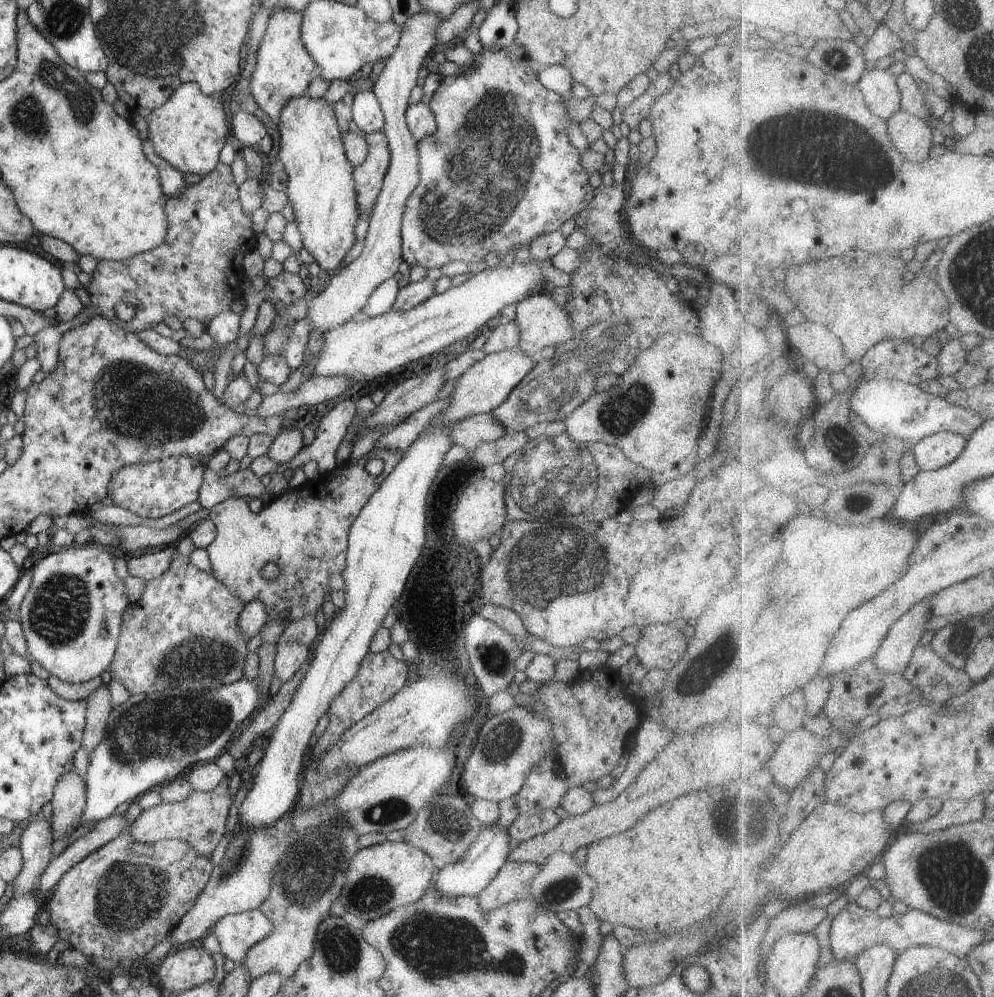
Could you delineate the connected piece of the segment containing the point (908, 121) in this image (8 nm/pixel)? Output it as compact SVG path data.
M904 108L888 121L893 141L905 156L914 162L926 162L934 148L934 127Z

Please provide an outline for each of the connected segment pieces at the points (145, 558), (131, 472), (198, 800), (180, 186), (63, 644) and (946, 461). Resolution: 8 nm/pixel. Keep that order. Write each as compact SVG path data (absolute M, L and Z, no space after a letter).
M175 546L165 547L159 552L147 552L138 556L127 557L127 568L130 576L148 582L162 576L170 566Z
M173 456L149 463L126 465L113 472L107 484L107 496L114 505L130 510L132 514L148 520L156 520L199 500L199 488L203 485L206 460L191 456Z
M226 776L214 790L203 793L192 791L191 795L179 803L160 803L143 810L134 820L128 833L139 843L155 843L166 839L178 839L192 845L201 855L212 856L212 852L222 836L227 832L226 818L235 797L228 793Z
M143 140L143 151L146 158L159 170L161 185L166 196L179 197L188 186L184 180L183 172L176 170L169 162L166 162L156 151L152 141Z
M94 543L85 545L72 544L67 549L63 548L62 552L52 553L46 556L30 569L32 584L20 608L17 610L17 620L21 622L29 654L49 672L50 676L59 678L67 683L83 683L96 677L104 677L106 673L105 670L109 668L110 663L114 660L118 637L121 631L123 612L129 603L128 598L126 598L126 588L124 587L123 581L116 576L116 572L114 571L114 560L114 553L108 547L102 547Z
M946 431L914 444L914 451L922 471L935 471L956 462L969 443L969 438Z

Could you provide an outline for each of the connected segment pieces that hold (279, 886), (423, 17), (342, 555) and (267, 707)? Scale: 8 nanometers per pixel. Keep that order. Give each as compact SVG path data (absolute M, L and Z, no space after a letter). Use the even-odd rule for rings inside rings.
M334 818L332 821L322 823L317 829L307 833L301 839L297 839L286 856L278 863L270 894L259 908L273 924L273 931L259 943L256 943L245 954L244 960L240 963L247 968L252 981L267 972L280 973L284 980L290 979L296 969L312 956L318 925L326 915L330 914L330 905L334 900L337 900L337 896L346 882L345 872L349 860L360 851L357 846L359 836L343 819Z
M418 12L408 22L404 22L401 26L398 48L388 57L386 66L379 72L378 80L371 88L384 111L383 133L389 144L390 164L369 218L369 227L360 256L337 273L326 277L325 289L310 304L308 303L307 315L312 320L310 330L319 328L328 332L348 321L359 320L362 317L361 310L366 306L374 290L387 278L392 278L399 272L398 266L403 260L401 224L405 202L419 183L419 142L412 136L405 112L409 107L410 92L418 84L418 71L423 68L422 63L436 45L436 30L440 24L440 18L434 16L434 12Z
M374 445L372 449L362 458L355 461L351 461L352 458L350 458L345 465L340 467L337 466L337 468L332 473L320 472L320 476L316 482L310 482L309 480L306 480L306 483L304 483L301 487L298 487L297 489L290 488L288 492L278 495L277 497L273 497L270 502L264 503L264 506L260 512L252 512L252 510L250 510L248 507L249 502L245 501L243 498L230 497L229 499L222 501L220 504L217 504L216 507L212 508L212 511L210 511L209 514L209 519L216 525L217 535L216 538L205 548L209 556L209 564L212 567L216 580L221 582L227 589L229 589L231 593L235 593L235 595L242 601L243 605L252 601L261 601L266 609L267 623L280 620L280 622L288 625L290 622L296 622L296 620L300 620L300 618L306 618L306 616L314 618L314 616L318 614L318 610L324 606L324 602L331 601L331 592L334 590L331 589L329 585L330 576L332 576L332 573L343 572L345 569L347 559L347 540L350 526L352 526L352 523L354 520L356 520L360 509L368 502L368 499L372 496L372 493L378 490L378 487L380 484L382 484L385 476L388 476L388 474L393 471L393 468L404 456L404 453L405 452L403 450L385 449ZM373 458L382 460L382 464L384 464L382 472L376 476L369 474L364 468L366 463ZM268 562L274 562L274 564L277 564L278 568L280 569L280 574L274 581L265 580L262 578L262 576L260 576L261 568Z
M307 658L305 663L296 671L296 674L285 682L274 697L270 697L268 702L255 712L246 722L247 728L242 728L242 734L228 750L228 753L235 757L235 760L241 758L244 750L251 746L252 741L262 734L265 730L274 728L282 713L290 706L291 700L296 694L297 688L301 686L304 675L308 672L311 665L311 659Z

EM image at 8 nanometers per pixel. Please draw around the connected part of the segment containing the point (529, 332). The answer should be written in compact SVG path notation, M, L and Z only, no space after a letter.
M548 291L534 293L518 301L514 321L520 333L518 348L536 362L541 359L539 353L542 348L555 347L575 335L575 329L569 322L569 311L565 306L558 306Z

